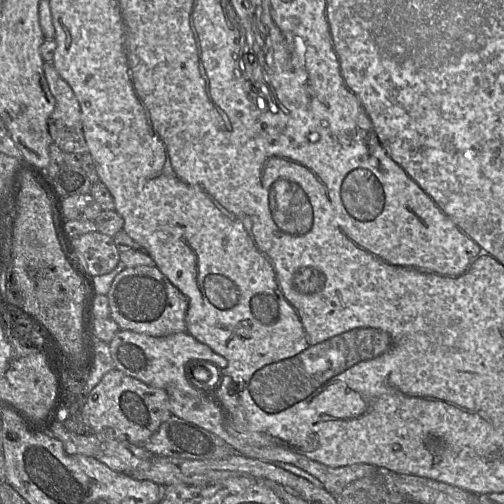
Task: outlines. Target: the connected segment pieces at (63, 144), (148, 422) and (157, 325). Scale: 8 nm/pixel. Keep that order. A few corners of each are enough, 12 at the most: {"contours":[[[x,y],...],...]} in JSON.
{"contours":[[[53,62],[43,71],[56,100],[48,119],[63,152],[89,151],[80,105]],[[114,368],[80,417],[103,440],[143,445],[168,394]],[[154,266],[126,267],[107,294],[120,329],[187,332],[188,298]]]}

